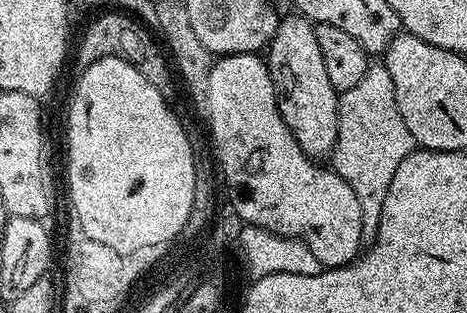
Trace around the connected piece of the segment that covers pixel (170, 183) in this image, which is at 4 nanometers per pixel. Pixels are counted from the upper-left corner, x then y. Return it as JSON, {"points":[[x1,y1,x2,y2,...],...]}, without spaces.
{"points":[[102,58,86,67,82,73,71,94,71,107,67,110,67,190,71,193,70,209,78,212,81,228,86,228,89,236,105,240,110,246,129,248,139,242,149,244,159,242,159,238,171,238,171,234,179,230,179,222,187,218,187,206,191,206,191,197,194,196,195,156,187,139,184,123,179,122,178,116,167,107,168,99,165,95,153,88,153,84,149,84,149,80,145,80,145,76,141,76,141,72,137,72,137,68,133,68,133,64,125,60]]}

